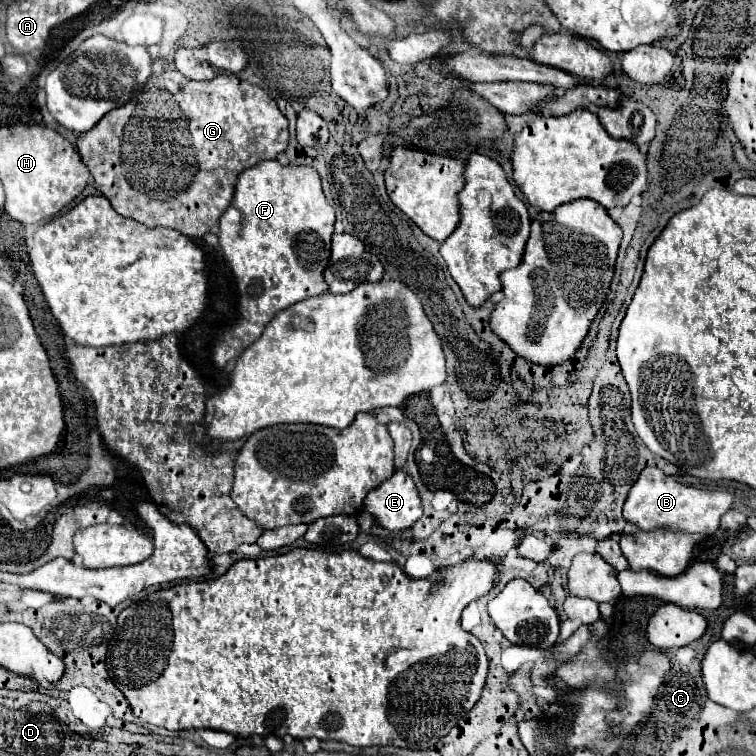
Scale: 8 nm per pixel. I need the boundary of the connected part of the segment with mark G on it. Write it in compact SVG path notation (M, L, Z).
M167 68L163 72L153 74L145 82L143 90L133 100L129 100L129 104L125 104L125 106L121 106L121 108L117 108L113 112L107 112L107 116L101 118L101 124L97 124L93 130L81 134L79 140L77 140L77 148L79 148L79 154L81 154L83 162L91 170L91 176L95 180L95 188L103 196L109 198L111 206L121 216L133 218L137 222L145 222L151 228L163 226L163 228L173 228L173 230L177 230L177 232L181 232L185 236L191 236L191 238L201 238L201 236L205 236L209 232L209 228L219 220L219 216L231 204L237 174L247 170L247 168L251 168L253 164L257 164L261 160L275 160L275 156L287 148L287 140L289 140L289 130L287 130L285 114L277 108L277 102L265 90L261 90L259 86L255 86L255 94L251 94L251 92L245 92L241 78L231 76L231 74L217 74L213 80L201 80L199 82L199 80L189 80L189 78L181 76L173 68Z

